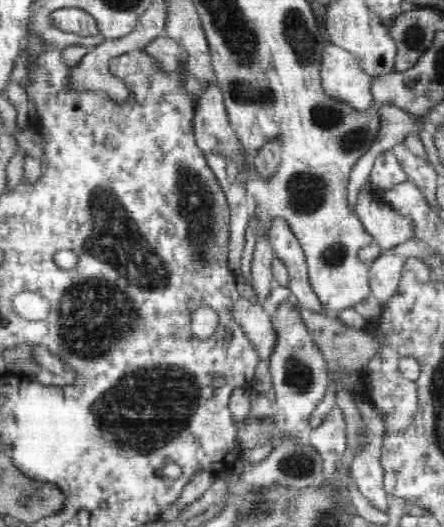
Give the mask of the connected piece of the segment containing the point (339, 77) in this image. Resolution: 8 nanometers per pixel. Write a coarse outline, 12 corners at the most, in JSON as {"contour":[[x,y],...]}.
{"contour":[[333,43],[324,47],[324,92],[359,111],[374,104],[373,76]]}

